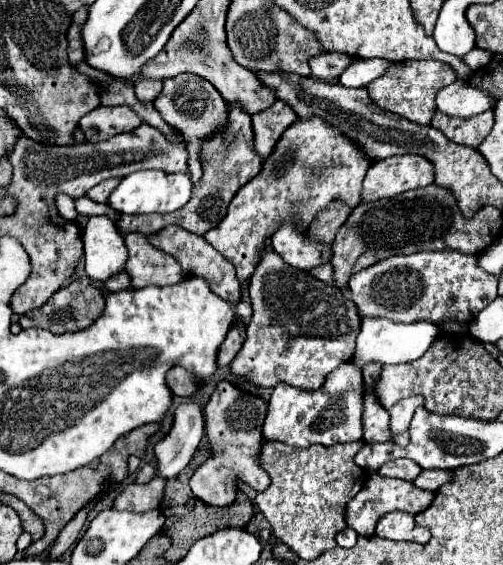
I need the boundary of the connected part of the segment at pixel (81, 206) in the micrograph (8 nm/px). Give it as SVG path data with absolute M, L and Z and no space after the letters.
M80 197L80 199L76 201L76 211L78 211L80 215L84 215L84 217L106 215L106 217L110 217L112 221L118 221L118 219L122 217L122 215L120 215L118 211L114 211L108 203L96 203L96 201L88 199L88 197Z

